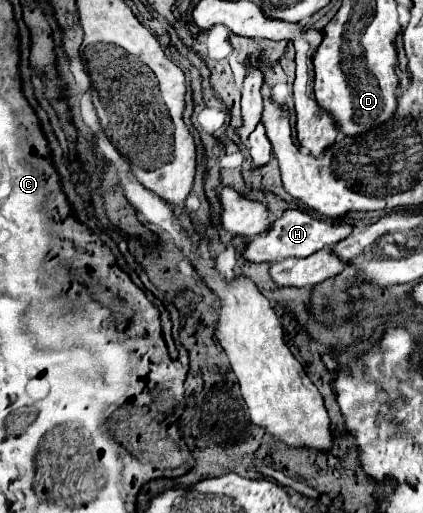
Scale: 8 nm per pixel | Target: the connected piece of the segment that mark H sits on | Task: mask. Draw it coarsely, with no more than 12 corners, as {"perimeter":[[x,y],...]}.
{"perimeter":[[286,210],[244,250],[250,262],[304,258],[338,244],[348,222]]}

